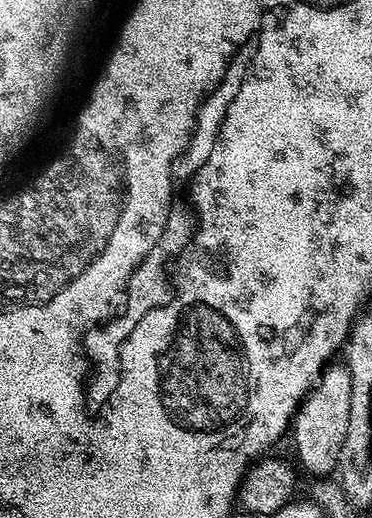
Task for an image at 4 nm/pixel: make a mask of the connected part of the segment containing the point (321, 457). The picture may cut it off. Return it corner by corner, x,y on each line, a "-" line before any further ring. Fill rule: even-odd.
335,361
330,364
324,370
317,386
307,392
307,398
303,400
302,403
299,404
296,413
295,418
293,420
293,435
295,431
295,455
297,458
299,458
299,461
297,460
298,466
302,468
304,471
307,470
309,474
311,475
319,475
315,477
331,477
336,474
337,468
339,466
339,458
341,457
341,445
345,445
345,429
349,429
349,393
351,392
351,374
348,373
346,366
342,362

